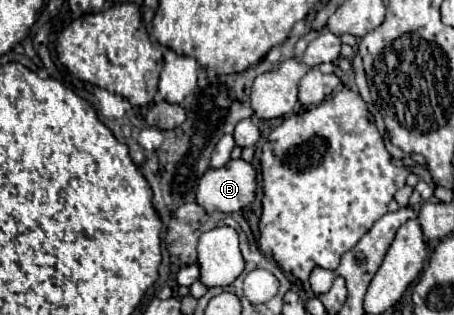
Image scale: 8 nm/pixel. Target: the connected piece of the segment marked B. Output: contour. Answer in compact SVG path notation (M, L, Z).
M230 160L222 168L210 168L200 178L196 200L206 212L232 214L254 202L258 190L256 168L242 160Z

